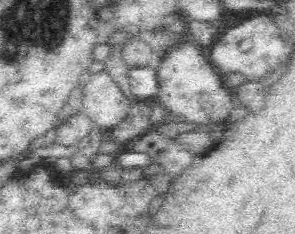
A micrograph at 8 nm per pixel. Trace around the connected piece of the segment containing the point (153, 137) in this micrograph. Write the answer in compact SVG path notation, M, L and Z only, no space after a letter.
M146 131L124 143L127 151L146 152L152 156L153 162L160 163L170 178L181 174L193 162L195 155L187 150L184 144L177 144L173 138L165 137L155 131Z

